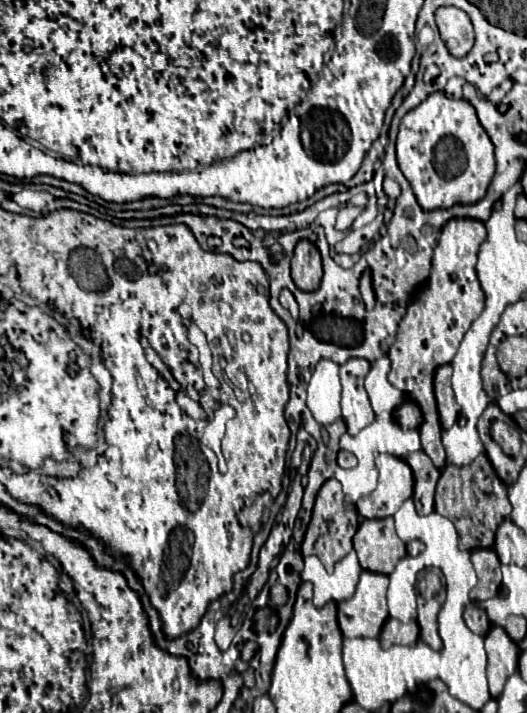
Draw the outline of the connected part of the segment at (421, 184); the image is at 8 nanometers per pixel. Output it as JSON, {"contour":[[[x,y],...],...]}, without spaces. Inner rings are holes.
{"contour":[[[444,92],[430,94],[402,118],[396,152],[398,166],[426,212],[454,204],[476,204],[494,176],[494,146],[480,126],[474,106],[466,100],[446,98]]]}

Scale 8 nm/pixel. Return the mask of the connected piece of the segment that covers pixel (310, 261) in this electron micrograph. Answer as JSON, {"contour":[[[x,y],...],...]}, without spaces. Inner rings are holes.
{"contour":[[[300,240],[292,254],[292,280],[302,292],[314,292],[322,280],[322,260],[318,248],[308,242]]]}

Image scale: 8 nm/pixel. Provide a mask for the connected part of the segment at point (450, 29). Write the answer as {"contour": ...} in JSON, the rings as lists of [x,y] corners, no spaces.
{"contour":[[[438,8],[436,24],[448,52],[456,58],[466,56],[474,46],[474,28],[466,12],[458,8]]]}

